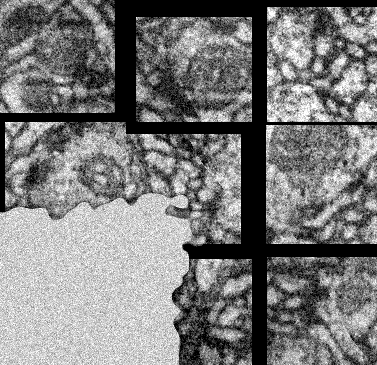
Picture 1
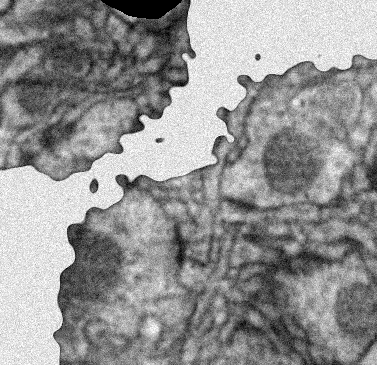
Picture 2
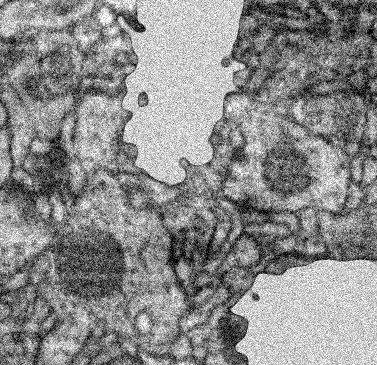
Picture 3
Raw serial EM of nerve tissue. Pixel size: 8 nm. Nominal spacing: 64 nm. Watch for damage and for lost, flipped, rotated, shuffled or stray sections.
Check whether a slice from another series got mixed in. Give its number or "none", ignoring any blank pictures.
none

